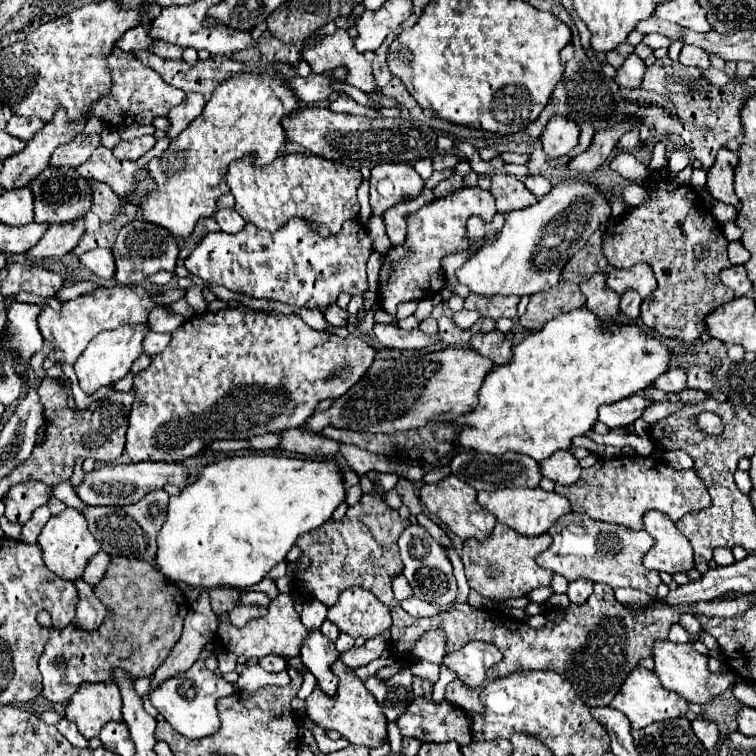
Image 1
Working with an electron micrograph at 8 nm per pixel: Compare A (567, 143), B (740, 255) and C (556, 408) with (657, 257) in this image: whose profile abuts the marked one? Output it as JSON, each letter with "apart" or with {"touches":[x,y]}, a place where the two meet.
{"A":"apart","B":{"touches":[727,254]},"C":{"touches":[656,336]}}

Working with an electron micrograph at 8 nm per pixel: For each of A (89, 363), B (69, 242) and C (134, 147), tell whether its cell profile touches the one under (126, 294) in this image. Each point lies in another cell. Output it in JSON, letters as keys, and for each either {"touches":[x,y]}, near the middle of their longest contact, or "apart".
{"A":{"touches":[104,331]},"B":"apart","C":"apart"}

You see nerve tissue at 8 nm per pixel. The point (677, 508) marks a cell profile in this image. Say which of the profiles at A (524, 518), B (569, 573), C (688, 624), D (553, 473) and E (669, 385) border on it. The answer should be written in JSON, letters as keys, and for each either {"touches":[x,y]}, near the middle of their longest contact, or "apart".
{"A":{"touches":[566,498]},"B":{"touches":[607,521]},"C":"apart","D":{"touches":[572,483]},"E":"apart"}

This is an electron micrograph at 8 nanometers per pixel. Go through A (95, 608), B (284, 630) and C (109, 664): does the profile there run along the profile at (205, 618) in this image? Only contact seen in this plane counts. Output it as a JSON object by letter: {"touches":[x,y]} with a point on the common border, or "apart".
{"A":"apart","B":{"touches":[217,630]},"C":{"touches":[176,641]}}

